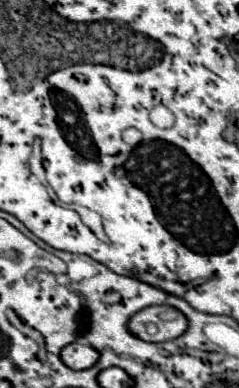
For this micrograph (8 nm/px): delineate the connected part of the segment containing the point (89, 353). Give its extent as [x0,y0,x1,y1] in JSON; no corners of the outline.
[60,343,98,369]

